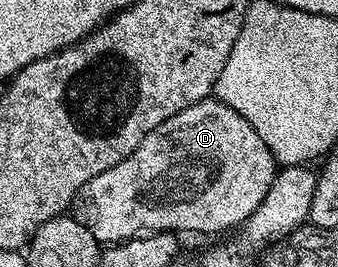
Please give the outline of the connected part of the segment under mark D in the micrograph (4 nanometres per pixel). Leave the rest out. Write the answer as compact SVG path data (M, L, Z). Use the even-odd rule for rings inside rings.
M207 99L187 105L178 115L170 115L166 123L158 123L129 157L94 175L72 198L70 213L96 241L108 247L147 234L220 233L243 225L262 199L266 199L277 172L272 152L258 139L254 127L234 107Z

